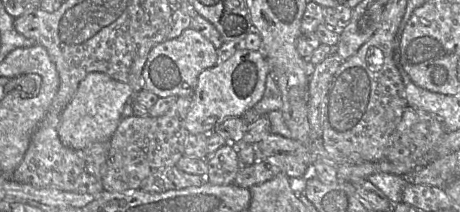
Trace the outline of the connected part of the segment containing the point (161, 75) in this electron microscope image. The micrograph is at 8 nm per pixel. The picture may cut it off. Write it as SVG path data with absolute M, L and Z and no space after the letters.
M192 27L185 29L176 38L162 41L148 54L142 71L144 89L155 93L158 97L192 97L199 74L218 64L216 50L210 40Z

